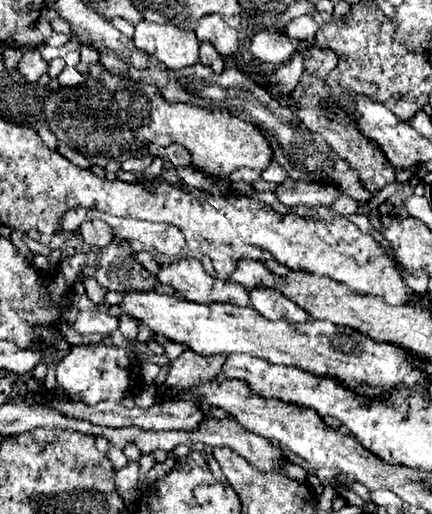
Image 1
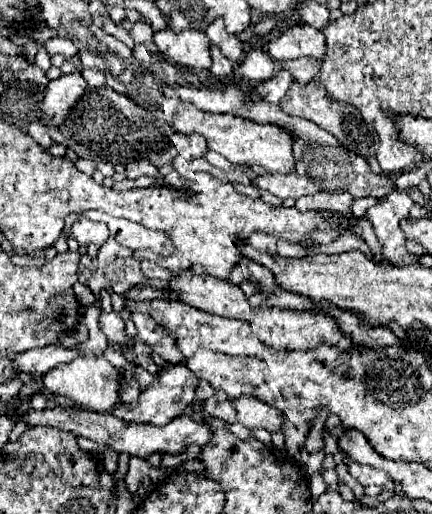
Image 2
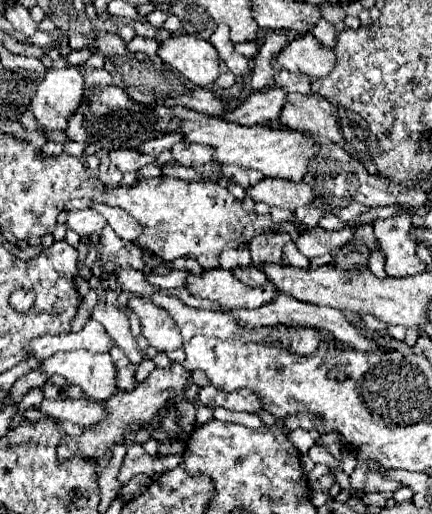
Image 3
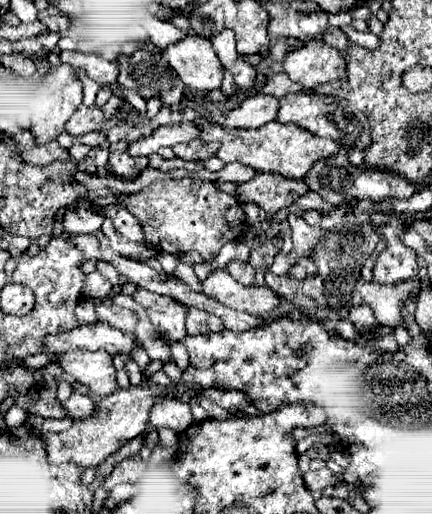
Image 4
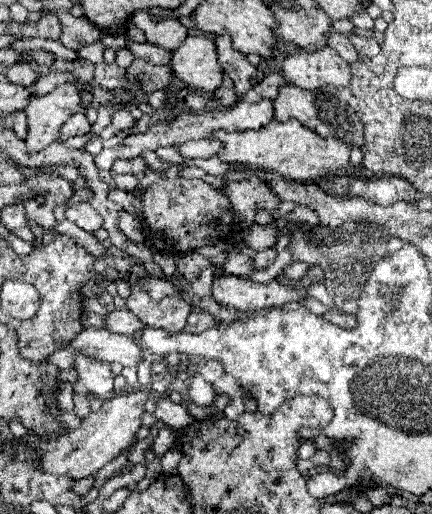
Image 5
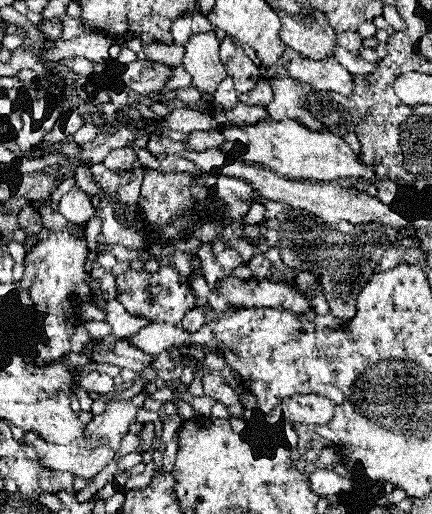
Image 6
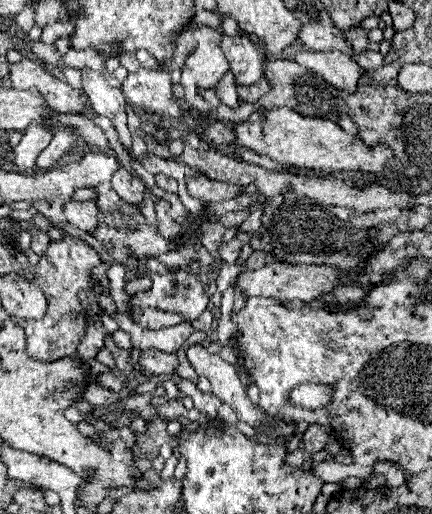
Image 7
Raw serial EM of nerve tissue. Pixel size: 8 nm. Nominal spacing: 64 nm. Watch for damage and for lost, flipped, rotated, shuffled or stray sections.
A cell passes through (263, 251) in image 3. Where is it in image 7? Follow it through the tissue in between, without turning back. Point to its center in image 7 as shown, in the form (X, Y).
(256, 261)

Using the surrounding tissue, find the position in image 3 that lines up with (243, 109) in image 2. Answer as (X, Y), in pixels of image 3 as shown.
(246, 119)

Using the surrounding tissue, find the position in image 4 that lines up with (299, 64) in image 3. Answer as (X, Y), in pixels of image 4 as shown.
(301, 66)

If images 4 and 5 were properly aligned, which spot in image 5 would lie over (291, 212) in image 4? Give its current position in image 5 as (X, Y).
(296, 214)

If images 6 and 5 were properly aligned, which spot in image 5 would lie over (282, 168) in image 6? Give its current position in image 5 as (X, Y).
(282, 166)

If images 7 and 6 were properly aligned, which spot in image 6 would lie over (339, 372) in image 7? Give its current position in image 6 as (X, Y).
(334, 387)

